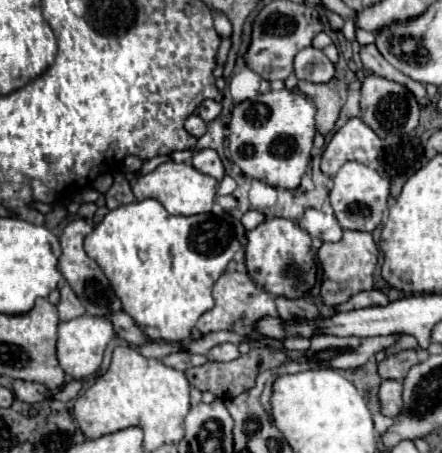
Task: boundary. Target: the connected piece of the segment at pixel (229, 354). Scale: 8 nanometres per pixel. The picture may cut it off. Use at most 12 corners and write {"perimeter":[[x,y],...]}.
{"perimeter":[[234,343],[214,345],[208,351],[210,361],[238,359],[238,347]]}

